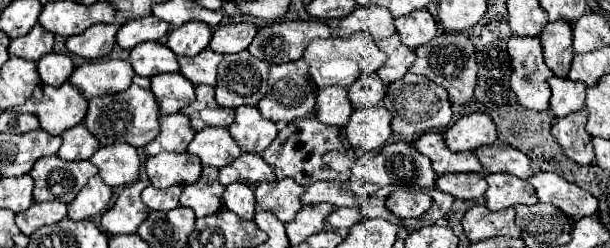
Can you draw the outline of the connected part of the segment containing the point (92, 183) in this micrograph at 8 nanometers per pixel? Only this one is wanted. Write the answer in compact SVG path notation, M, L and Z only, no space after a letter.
M93 176L69 204L67 216L73 220L87 220L95 214L101 214L107 210L111 196L111 188L99 176Z

